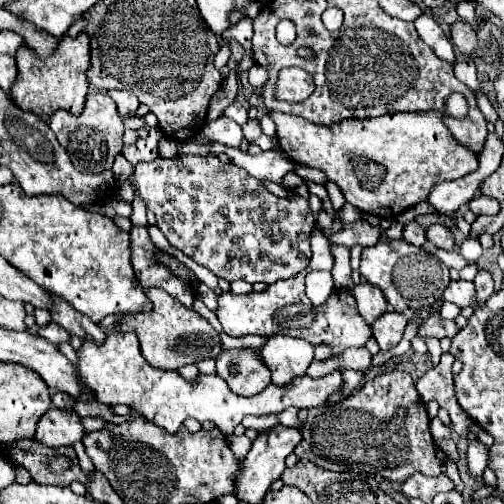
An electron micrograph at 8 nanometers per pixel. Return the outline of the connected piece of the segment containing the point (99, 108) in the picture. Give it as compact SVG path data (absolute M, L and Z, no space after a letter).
M90 92L86 98L84 112L80 116L70 114L68 110L58 110L48 118L48 126L56 134L62 148L68 152L72 164L80 172L98 174L110 170L114 164L114 156L122 150L124 142L124 122L116 110L114 100L106 92Z

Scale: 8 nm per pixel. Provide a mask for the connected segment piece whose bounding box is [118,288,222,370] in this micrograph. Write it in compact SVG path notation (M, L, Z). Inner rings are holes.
M148 288L146 296L152 300L154 310L126 316L118 332L136 332L140 340L140 350L150 366L160 370L178 370L180 366L196 364L204 358L216 358L222 352L220 334L194 308L182 306L178 300L174 300L160 288Z

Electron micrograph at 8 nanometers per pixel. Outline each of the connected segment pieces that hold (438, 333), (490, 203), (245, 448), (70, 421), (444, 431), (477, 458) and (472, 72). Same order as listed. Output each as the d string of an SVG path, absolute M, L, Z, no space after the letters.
M438 312L430 314L428 318L424 318L422 324L420 324L420 328L418 328L420 336L436 336L436 338L444 338L444 336L452 338L456 332L458 332L456 322L440 318Z
M476 196L468 206L476 216L480 216L480 214L498 214L500 212L500 204L494 198L486 198L486 196Z
M232 436L232 438L230 438L230 448L234 450L238 462L242 462L242 460L246 458L246 454L250 452L252 442L250 442L246 436Z
M52 406L38 420L36 438L46 446L52 446L52 448L68 446L68 444L74 444L76 440L82 440L82 436L84 436L84 426L78 414L74 414L72 410L60 410Z
M432 418L432 436L434 436L434 440L448 440L450 438L450 430L446 424L442 424L440 418Z
M480 440L470 442L470 446L466 450L466 460L468 460L470 476L472 478L482 478L484 470L488 468L488 448Z
M456 62L453 66L454 74L462 84L470 86L470 90L474 90L476 94L480 92L480 82L476 76L476 66L472 62Z

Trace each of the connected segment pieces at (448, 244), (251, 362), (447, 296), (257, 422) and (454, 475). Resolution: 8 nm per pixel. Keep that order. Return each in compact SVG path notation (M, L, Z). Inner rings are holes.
M434 224L426 230L426 238L438 246L438 248L444 248L444 250L454 250L454 234L450 228L442 226L442 224Z
M242 346L224 350L216 358L218 376L222 376L236 394L254 396L270 384L270 370L262 366L256 352L258 348Z
M452 280L448 284L448 288L444 290L442 294L442 300L448 300L448 302L454 302L458 304L460 308L464 306L476 306L476 300L474 300L476 292L474 292L474 282L466 282L466 280Z
M262 416L262 418L246 418L240 424L246 428L254 428L256 432L262 434L262 432L270 430L270 426L278 426L280 422L278 422L278 416Z
M446 460L446 462L444 462L444 472L446 472L446 476L454 482L456 490L458 490L458 492L462 492L462 490L464 490L464 484L462 484L462 480L460 480L460 474L458 474L456 464L454 464L454 462L450 462L450 460Z

